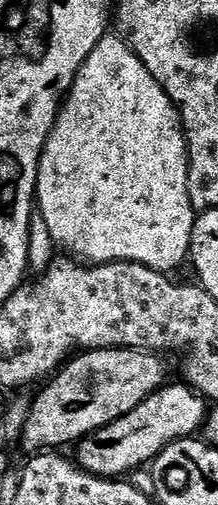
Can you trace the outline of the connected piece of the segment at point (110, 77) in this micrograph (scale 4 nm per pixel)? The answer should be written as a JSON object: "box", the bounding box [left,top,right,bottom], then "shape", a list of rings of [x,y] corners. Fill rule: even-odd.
{"box":[36,34,198,273],"shape":[[[105,34],[90,50],[86,62],[78,70],[78,74],[72,83],[72,89],[68,91],[60,106],[60,112],[56,116],[54,126],[46,138],[46,146],[42,150],[40,169],[38,170],[38,182],[36,183],[36,204],[42,212],[56,246],[65,248],[65,253],[71,254],[81,262],[93,264],[117,264],[125,260],[131,264],[141,264],[152,268],[156,272],[171,273],[171,268],[176,268],[180,263],[189,259],[190,238],[194,230],[194,222],[198,215],[190,202],[190,190],[188,189],[188,143],[184,137],[184,124],[180,121],[180,111],[176,103],[169,98],[166,90],[158,86],[158,82],[146,70],[146,66],[132,52],[132,47],[120,39],[116,34]]]}

